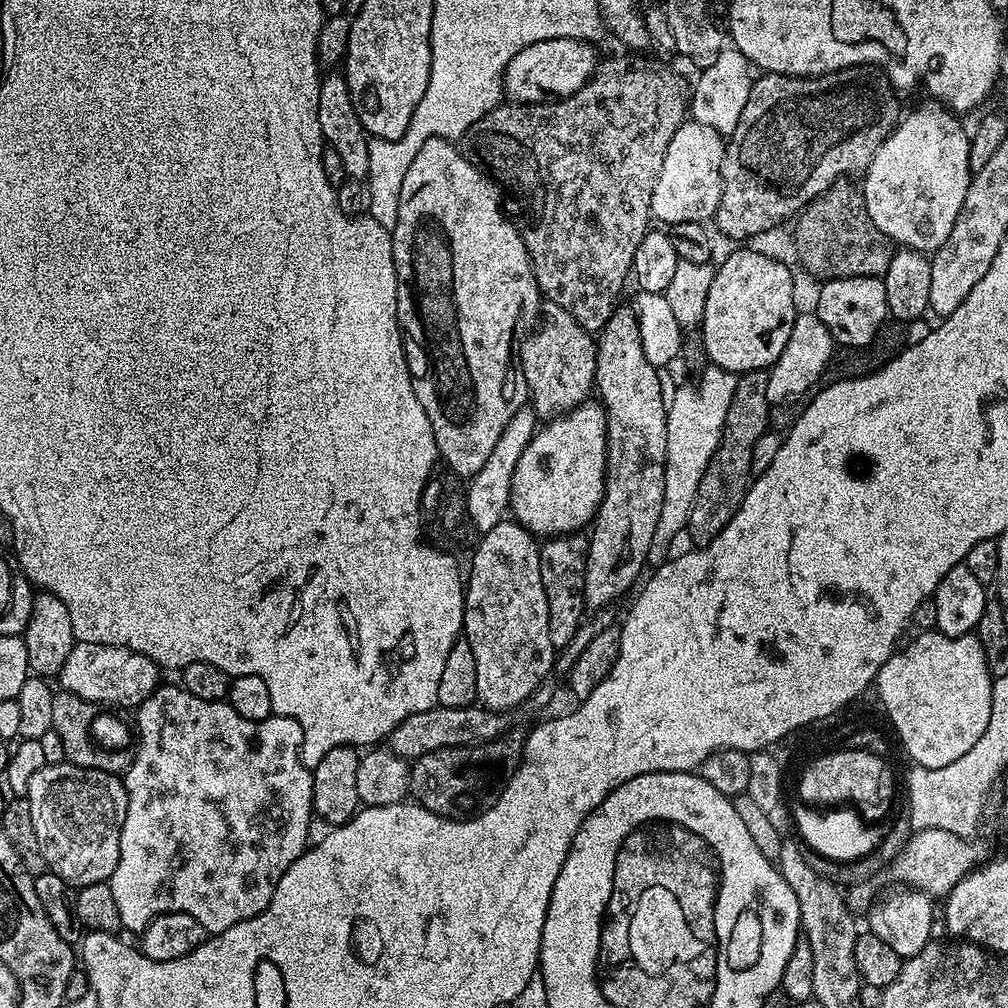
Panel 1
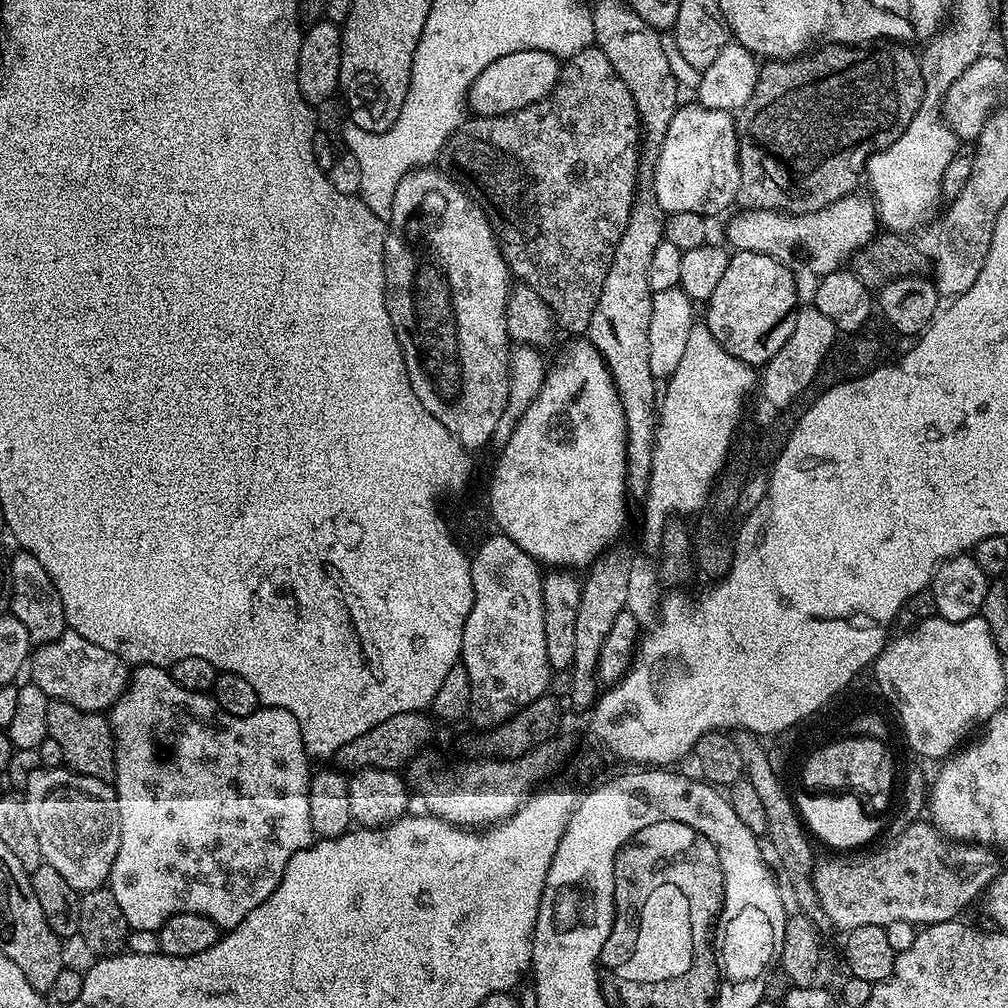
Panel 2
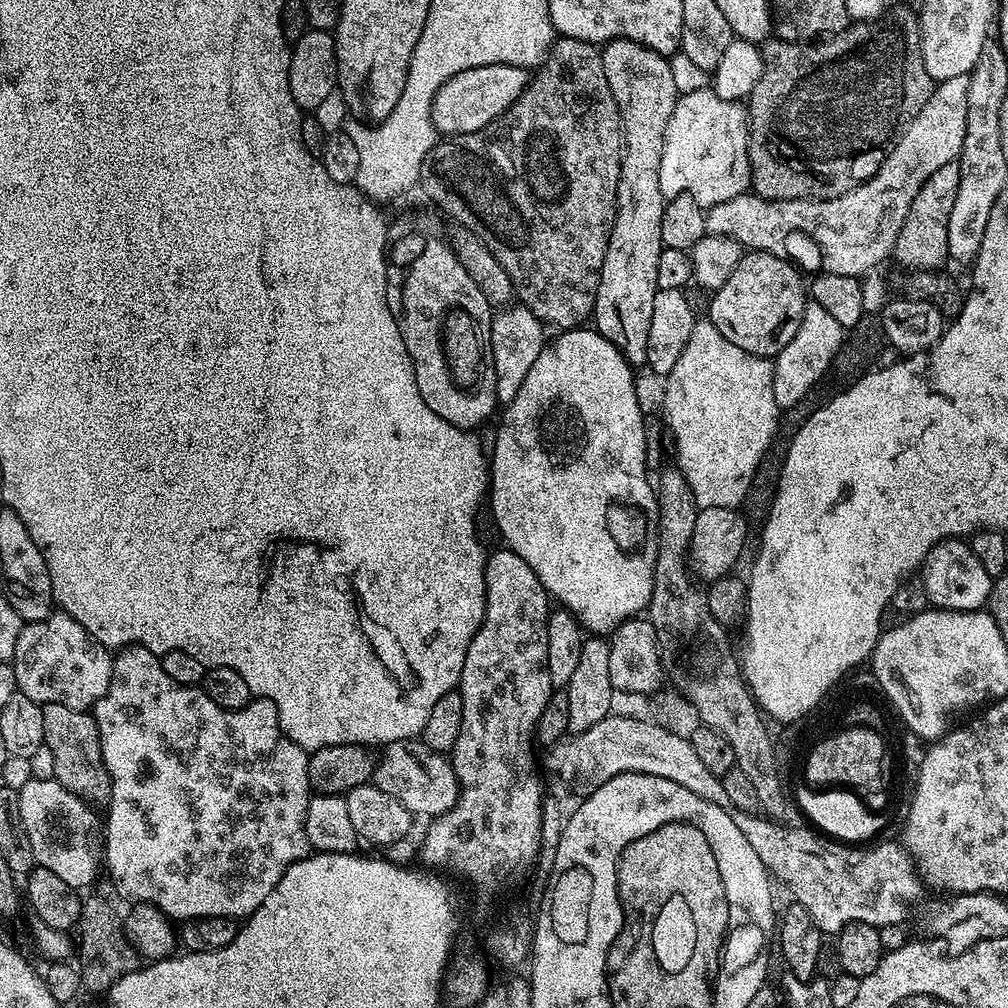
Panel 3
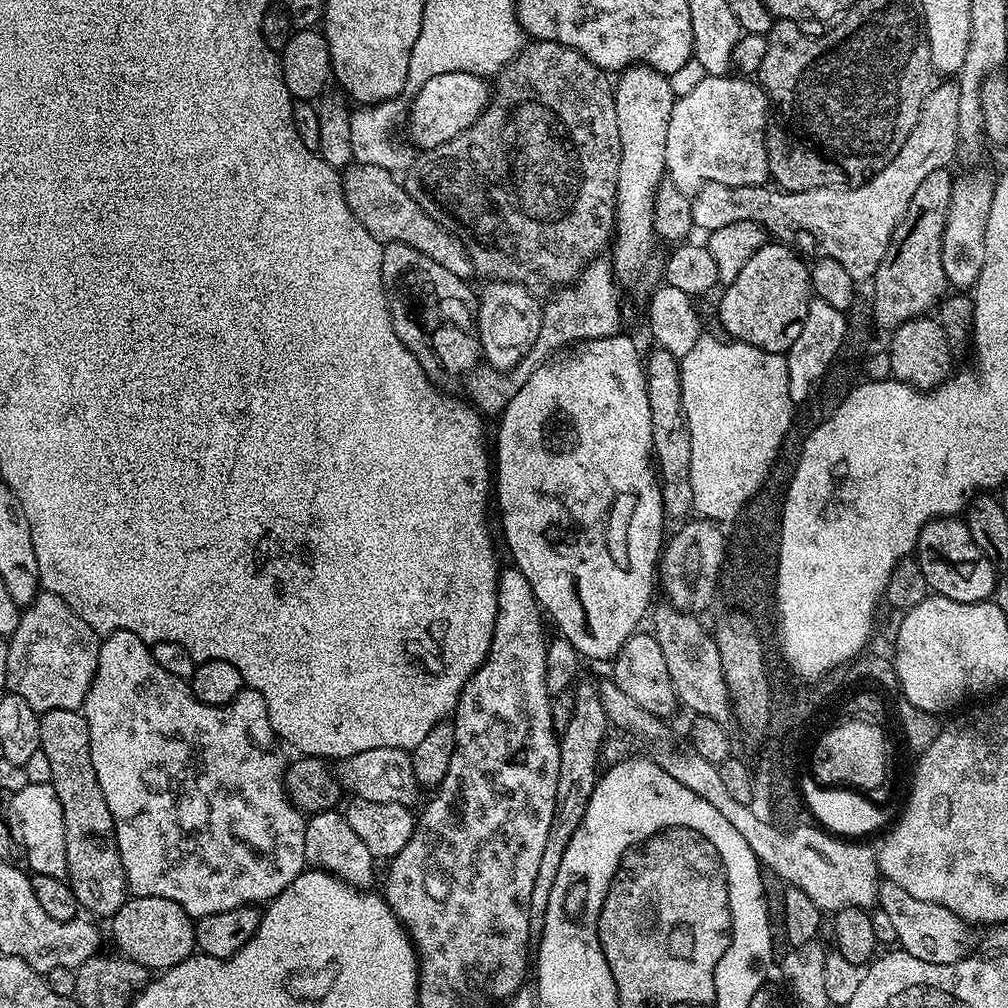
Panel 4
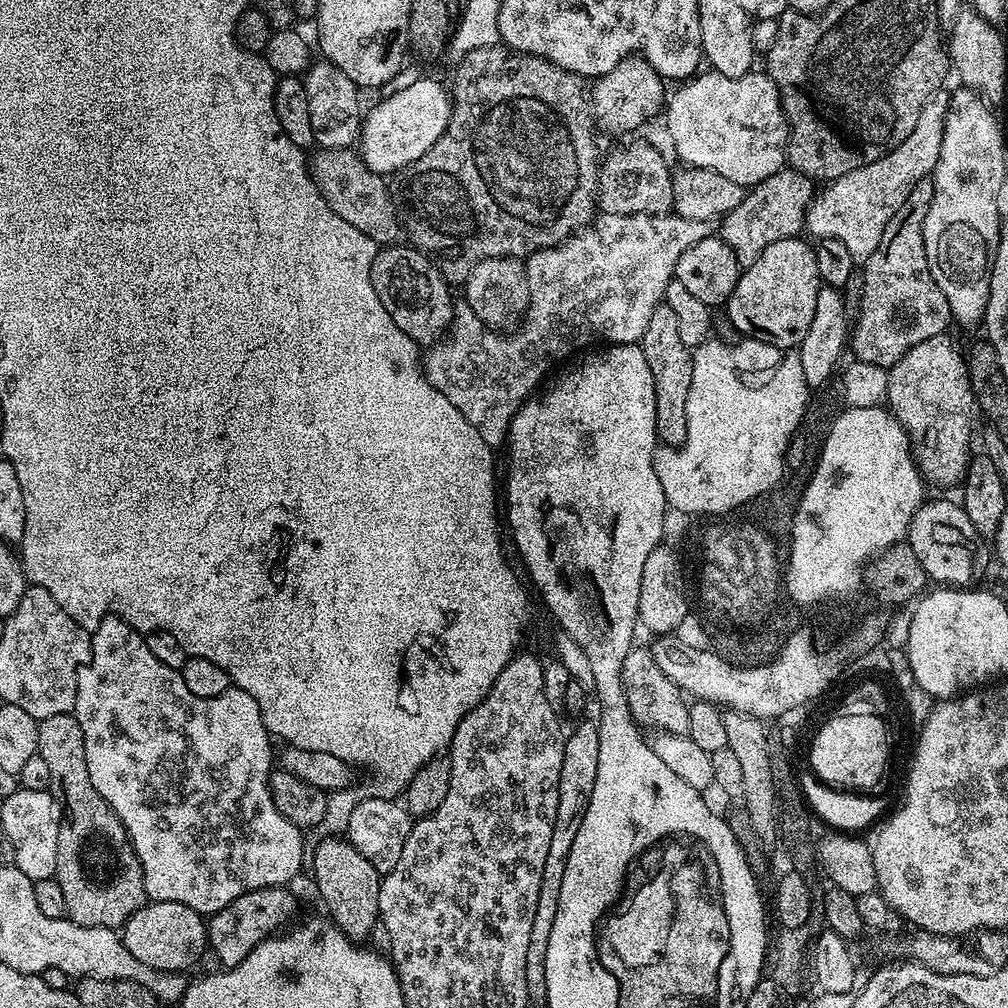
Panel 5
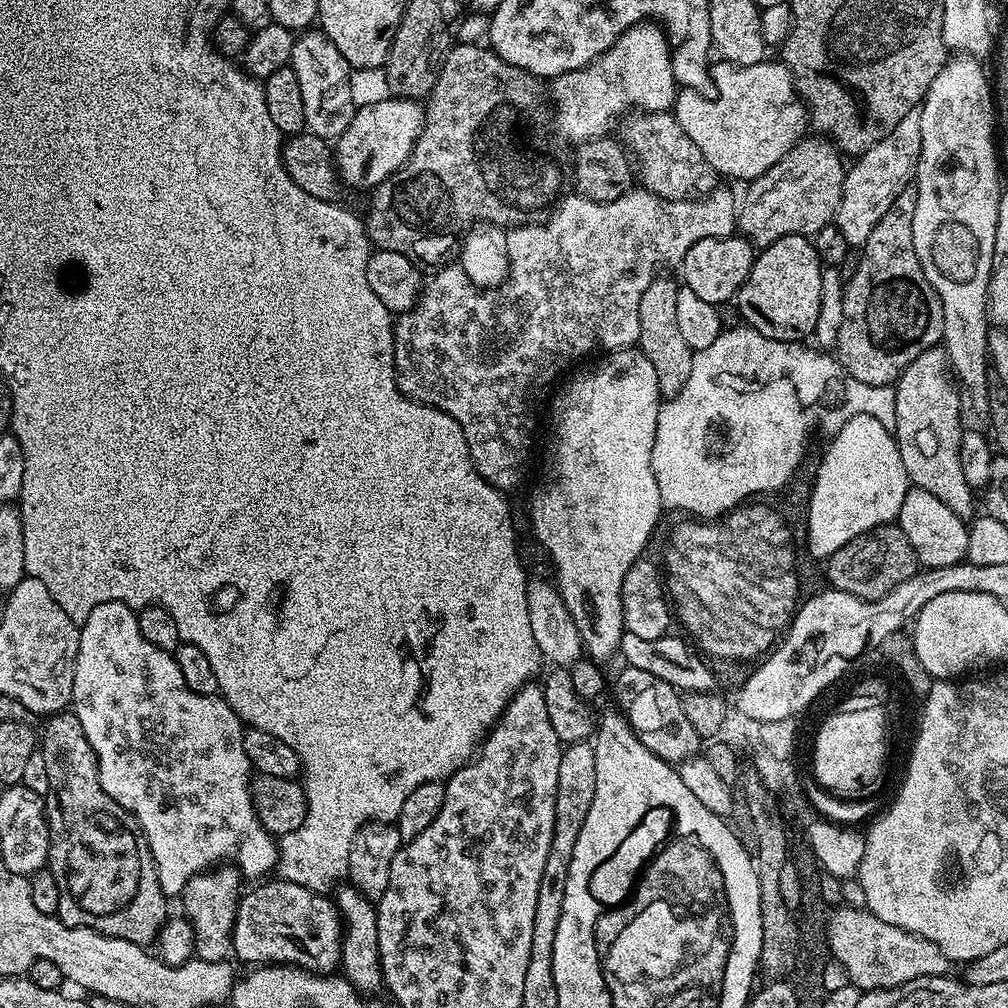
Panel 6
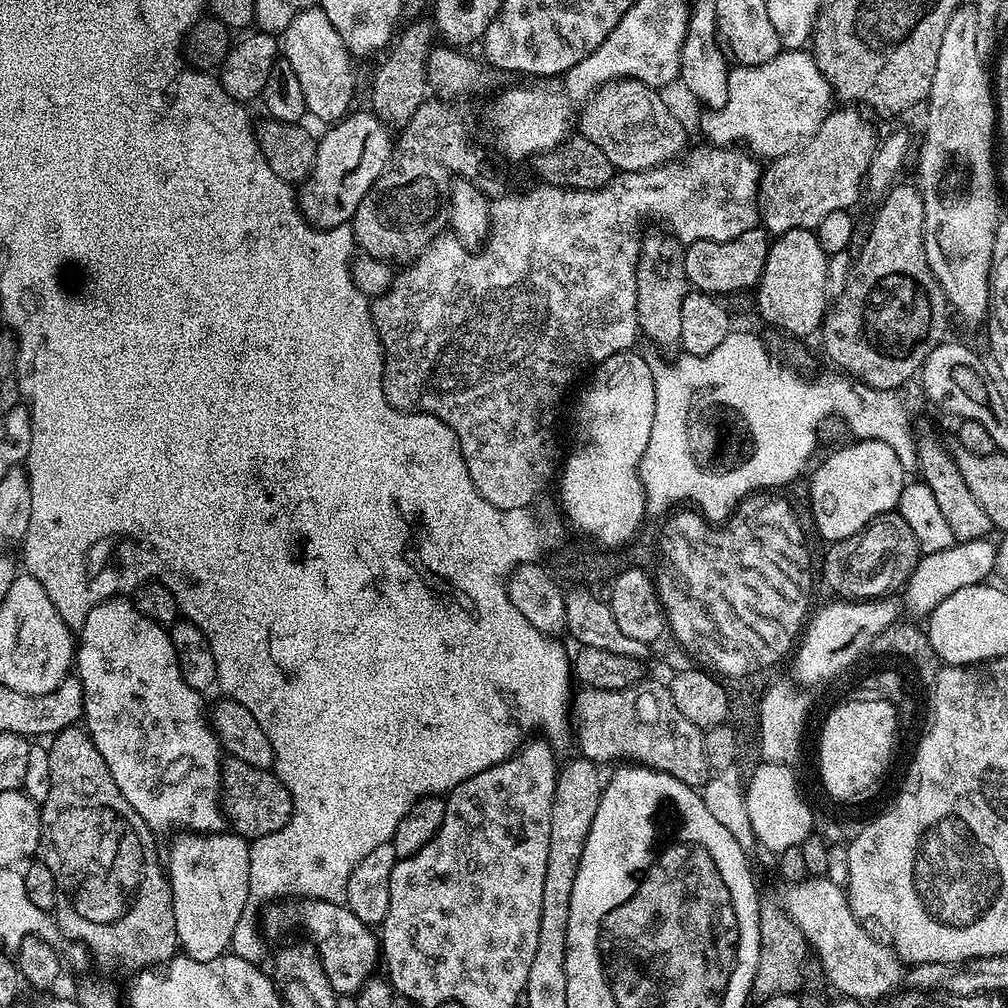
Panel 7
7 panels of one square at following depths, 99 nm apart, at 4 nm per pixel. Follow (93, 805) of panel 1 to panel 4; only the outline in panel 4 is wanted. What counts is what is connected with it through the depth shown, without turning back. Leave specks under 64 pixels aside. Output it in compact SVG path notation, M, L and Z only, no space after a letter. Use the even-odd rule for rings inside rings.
M30 784L12 793L8 807L8 825L20 845L27 867L37 876L67 880L66 826L62 818L62 802L51 784Z

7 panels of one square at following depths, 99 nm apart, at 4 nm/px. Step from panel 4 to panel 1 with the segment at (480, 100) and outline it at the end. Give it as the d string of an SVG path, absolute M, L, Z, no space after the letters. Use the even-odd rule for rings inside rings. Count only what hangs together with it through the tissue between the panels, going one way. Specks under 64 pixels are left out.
M550 38L518 50L504 71L504 96L518 104L550 104L573 96L596 72L598 55L592 48L583 40Z

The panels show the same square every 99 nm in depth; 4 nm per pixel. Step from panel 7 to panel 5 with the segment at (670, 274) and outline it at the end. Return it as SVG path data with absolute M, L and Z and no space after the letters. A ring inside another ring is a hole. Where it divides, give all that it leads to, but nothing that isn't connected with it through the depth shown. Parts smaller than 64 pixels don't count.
M661 302L654 314L650 314L646 334L638 343L646 354L650 375L654 377L656 439L661 445L677 449L686 442L686 402L690 398L690 378L694 378L693 349L688 348L678 335L678 318L667 302Z

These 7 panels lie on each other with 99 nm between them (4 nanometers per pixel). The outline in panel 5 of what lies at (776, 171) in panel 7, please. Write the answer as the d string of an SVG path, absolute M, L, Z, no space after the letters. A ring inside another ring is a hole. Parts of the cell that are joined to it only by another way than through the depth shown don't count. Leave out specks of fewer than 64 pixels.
M788 166L775 172L774 175L766 178L761 184L755 185L751 190L745 191L742 202L738 202L738 206L734 206L734 210L730 210L723 216L718 224L718 235L726 242L726 246L730 246L730 250L734 250L734 258L740 263L741 269L749 268L758 258L758 254L762 254L762 250L766 250L766 246L791 236L799 237L805 231L804 219L814 195L812 188L814 188L813 181Z

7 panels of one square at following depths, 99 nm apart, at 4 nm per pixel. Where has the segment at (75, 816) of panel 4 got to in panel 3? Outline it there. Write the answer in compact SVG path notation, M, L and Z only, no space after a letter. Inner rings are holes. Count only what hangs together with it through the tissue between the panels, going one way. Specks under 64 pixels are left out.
M57 704L43 705L42 730L44 744L54 750L54 774L57 782L93 805L107 805L112 798L112 779L104 765L102 742L91 711L70 710L70 706Z

